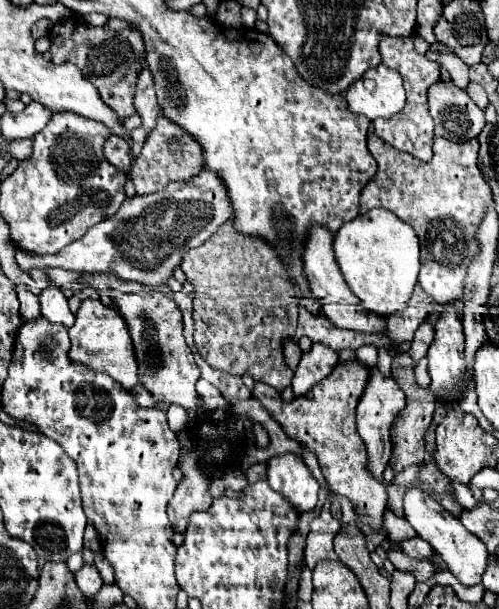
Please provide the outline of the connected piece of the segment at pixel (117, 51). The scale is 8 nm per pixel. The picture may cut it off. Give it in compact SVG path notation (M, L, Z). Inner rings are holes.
M63 19L55 23L49 31L49 53L53 63L75 63L83 75L99 89L101 99L119 115L119 119L127 119L135 115L133 97L135 97L135 83L137 75L143 67L143 39L137 29L123 29L113 31L107 25L91 27L79 19Z

